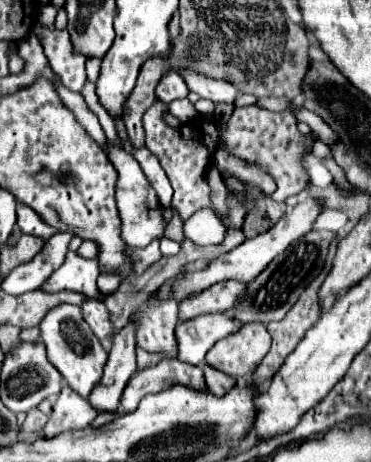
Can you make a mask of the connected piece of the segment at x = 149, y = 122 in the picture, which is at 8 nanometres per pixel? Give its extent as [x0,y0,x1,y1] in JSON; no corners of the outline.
[144,101,314,221]

